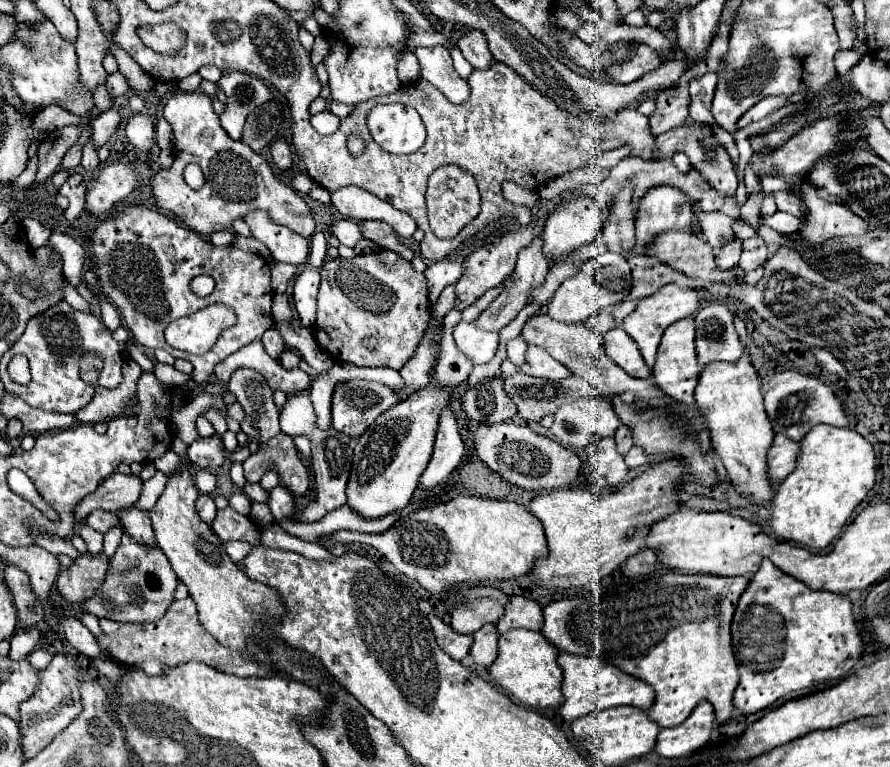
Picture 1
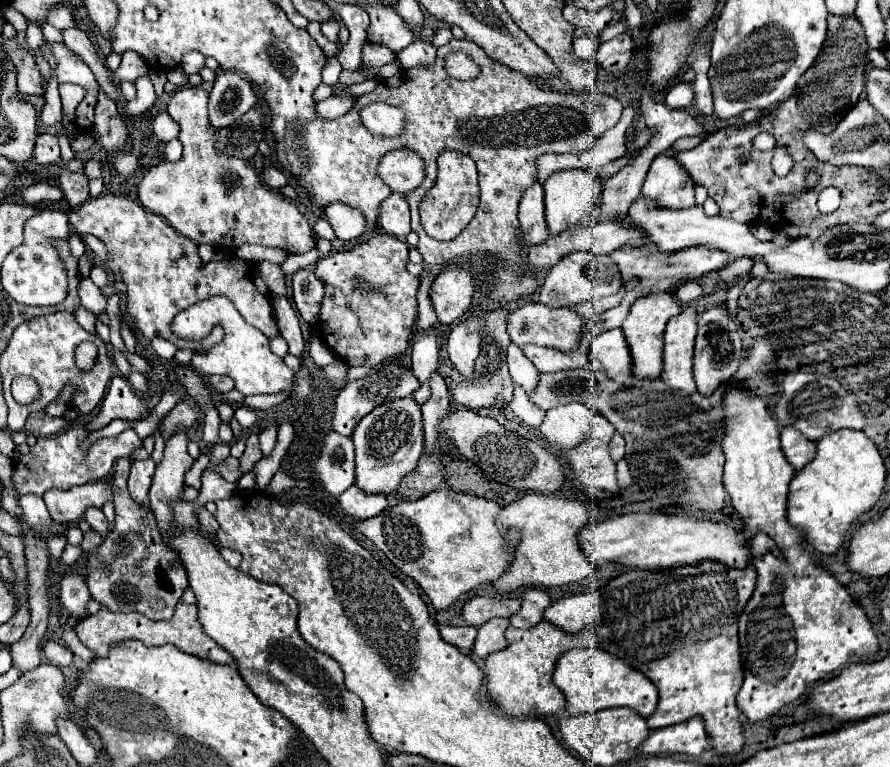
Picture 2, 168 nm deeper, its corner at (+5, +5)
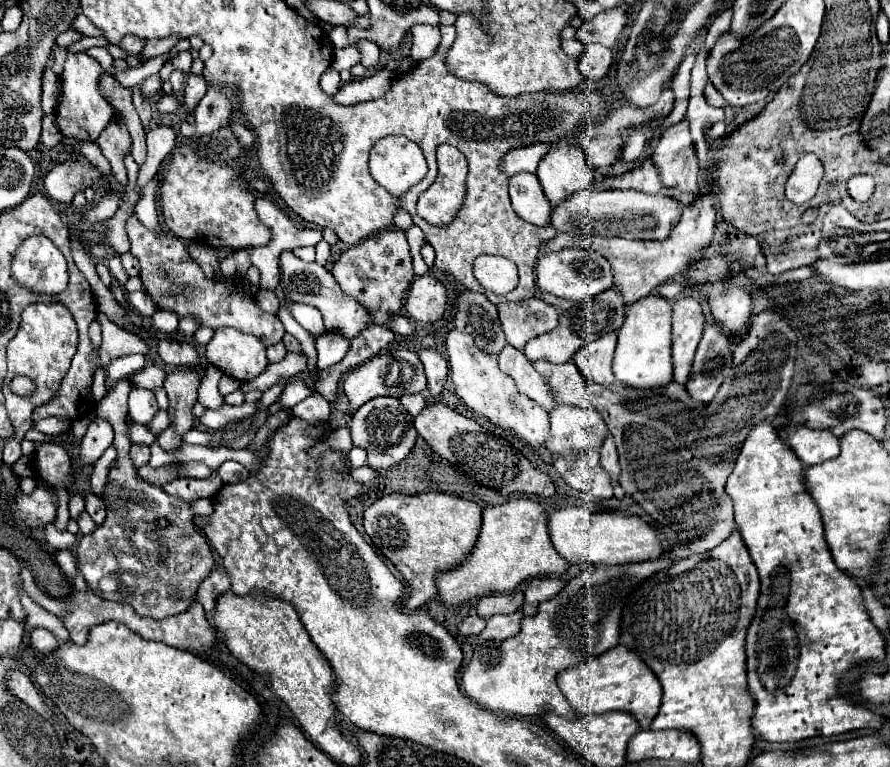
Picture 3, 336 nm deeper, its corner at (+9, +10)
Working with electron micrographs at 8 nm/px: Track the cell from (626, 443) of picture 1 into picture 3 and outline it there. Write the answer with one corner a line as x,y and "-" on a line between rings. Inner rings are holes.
612,435
604,439
604,445
600,449
600,463
608,471
608,475
616,481
620,477
620,467
618,467
618,455
616,455
616,445

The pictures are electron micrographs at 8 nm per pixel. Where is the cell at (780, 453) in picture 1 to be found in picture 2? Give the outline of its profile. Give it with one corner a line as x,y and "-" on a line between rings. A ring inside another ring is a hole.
788,426
782,430
782,450
784,450
788,462
796,470
802,470
816,456
816,442
804,438
802,432
792,430
792,426

